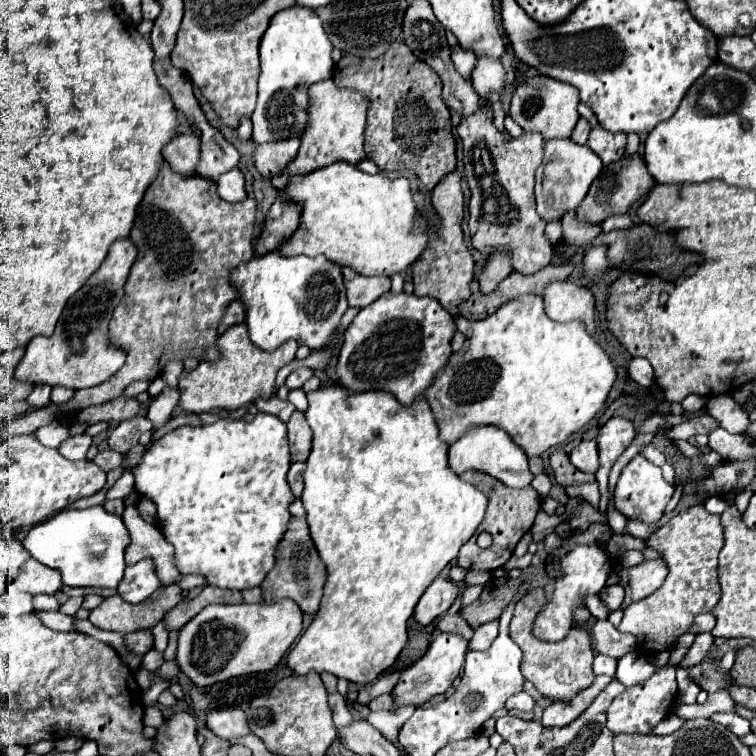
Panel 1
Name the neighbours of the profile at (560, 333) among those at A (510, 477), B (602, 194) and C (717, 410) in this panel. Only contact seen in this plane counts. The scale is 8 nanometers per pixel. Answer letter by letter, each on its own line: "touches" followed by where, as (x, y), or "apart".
A: touches (499, 428)
B: apart
C: apart

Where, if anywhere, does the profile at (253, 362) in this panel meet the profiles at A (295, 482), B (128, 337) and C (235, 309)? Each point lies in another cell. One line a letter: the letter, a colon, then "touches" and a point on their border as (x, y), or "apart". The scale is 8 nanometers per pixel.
A: apart
B: touches (218, 351)
C: touches (231, 327)

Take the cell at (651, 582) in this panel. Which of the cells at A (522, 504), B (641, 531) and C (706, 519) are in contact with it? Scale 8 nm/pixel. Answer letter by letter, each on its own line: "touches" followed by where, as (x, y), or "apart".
A: apart
B: apart
C: touches (654, 590)

